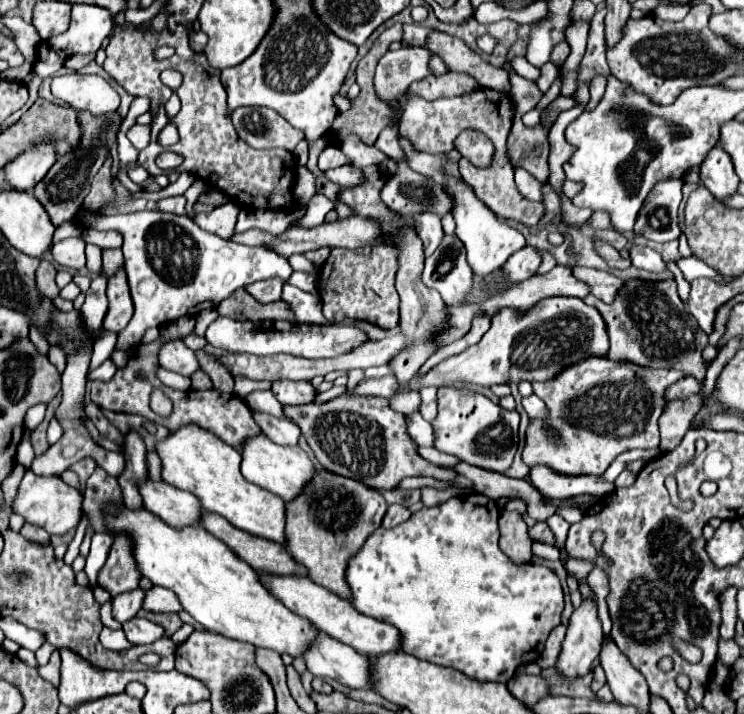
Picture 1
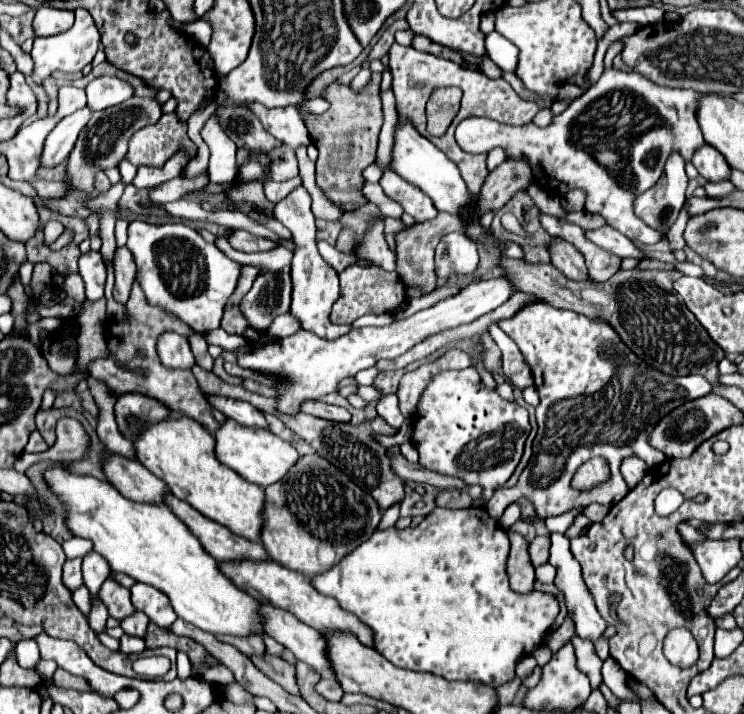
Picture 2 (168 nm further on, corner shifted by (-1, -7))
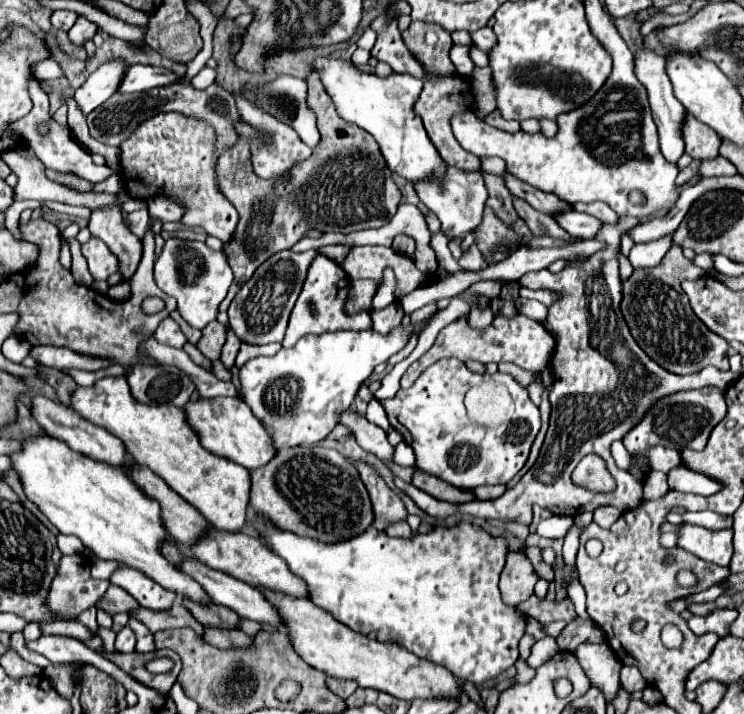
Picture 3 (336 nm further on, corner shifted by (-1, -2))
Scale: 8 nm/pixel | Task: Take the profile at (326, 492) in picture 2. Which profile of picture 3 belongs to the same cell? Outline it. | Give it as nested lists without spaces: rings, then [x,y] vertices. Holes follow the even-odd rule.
[[[289,447],[251,475],[249,503],[255,513],[269,519],[285,531],[339,543],[363,533],[373,523],[373,509],[355,465],[335,449],[325,447]]]

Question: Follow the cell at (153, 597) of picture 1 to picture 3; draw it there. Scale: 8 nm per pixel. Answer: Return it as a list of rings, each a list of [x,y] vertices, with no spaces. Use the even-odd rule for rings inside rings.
[[[121,565],[109,579],[113,585],[125,589],[131,597],[137,599],[137,603],[141,607],[153,609],[153,611],[165,611],[173,605],[175,597],[171,591],[165,591],[165,587],[161,587],[159,583],[153,583],[153,579],[149,579],[143,571],[131,569]]]

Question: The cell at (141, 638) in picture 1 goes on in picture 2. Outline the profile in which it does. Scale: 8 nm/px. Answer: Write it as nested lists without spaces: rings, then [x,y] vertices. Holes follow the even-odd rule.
[[[123,634],[123,638],[121,638],[121,652],[125,652],[125,654],[139,654],[139,652],[143,652],[145,648],[147,648],[147,646],[145,646],[145,640],[143,640],[143,638]]]

